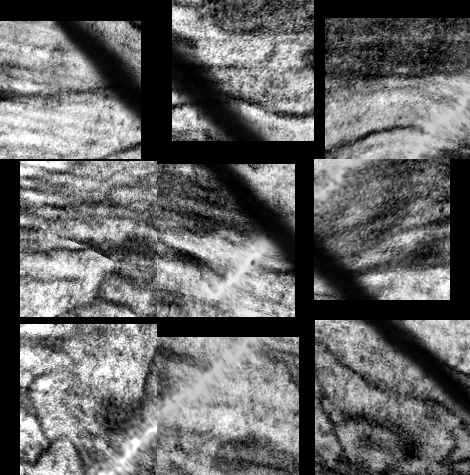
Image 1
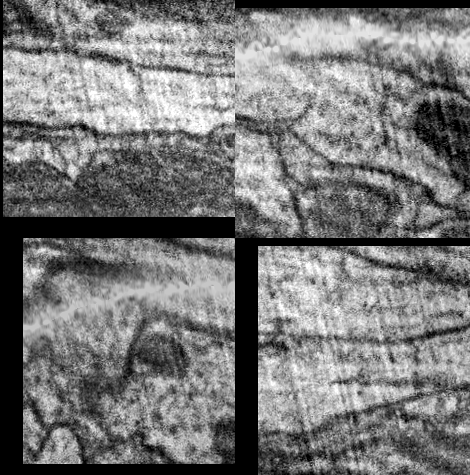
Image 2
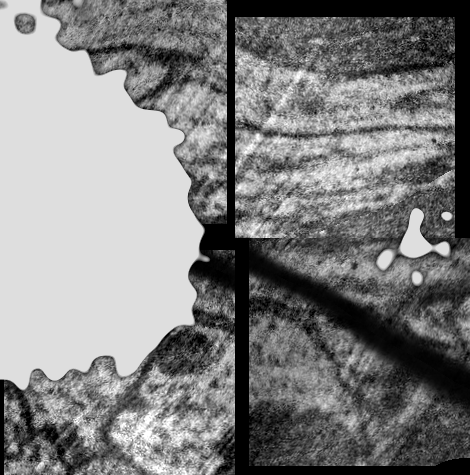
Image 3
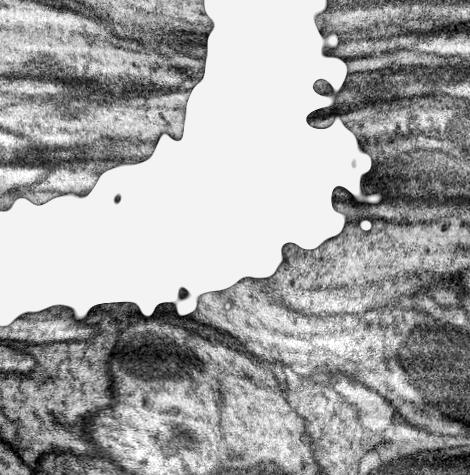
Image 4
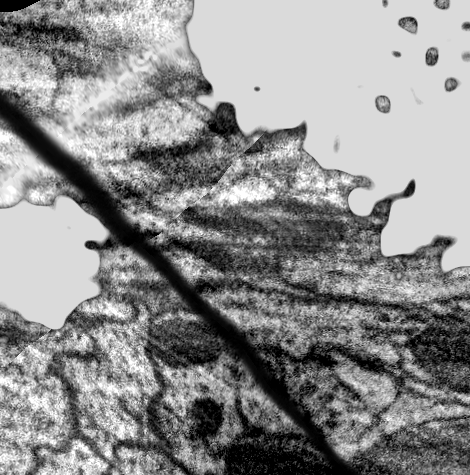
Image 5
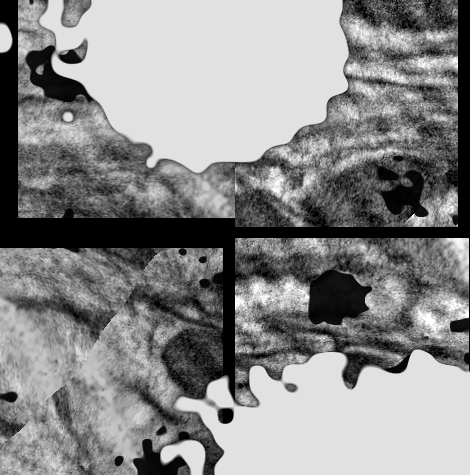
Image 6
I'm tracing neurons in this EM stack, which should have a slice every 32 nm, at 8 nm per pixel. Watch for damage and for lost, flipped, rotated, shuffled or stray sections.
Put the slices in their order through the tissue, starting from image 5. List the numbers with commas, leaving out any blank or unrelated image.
5, 4, 6, 3, 1, 2

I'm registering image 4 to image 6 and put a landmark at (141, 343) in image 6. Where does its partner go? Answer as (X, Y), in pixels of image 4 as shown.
(374, 350)

